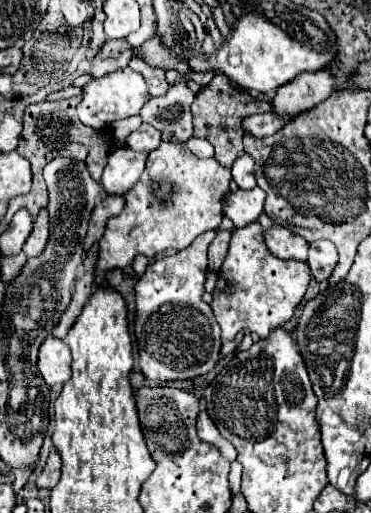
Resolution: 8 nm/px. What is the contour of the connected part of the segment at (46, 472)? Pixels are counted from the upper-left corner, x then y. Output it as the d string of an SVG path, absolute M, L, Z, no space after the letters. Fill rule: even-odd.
M51 449L47 465L41 473L41 477L37 479L37 487L45 487L45 489L53 489L61 479L61 457L55 449Z

